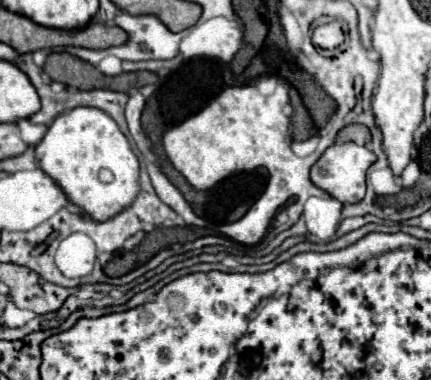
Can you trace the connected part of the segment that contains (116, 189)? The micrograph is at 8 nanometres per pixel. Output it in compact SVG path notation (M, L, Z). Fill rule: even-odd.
M78 106L60 114L36 146L36 162L62 188L66 198L96 222L120 214L140 192L138 158L118 124L100 108Z

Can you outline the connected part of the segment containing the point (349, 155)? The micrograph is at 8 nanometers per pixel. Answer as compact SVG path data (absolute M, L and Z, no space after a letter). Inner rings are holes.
M332 144L322 158L312 166L310 170L310 180L314 186L326 190L332 198L340 200L342 204L354 204L360 202L366 194L366 170L370 164L376 162L376 156L366 148L365 144Z

